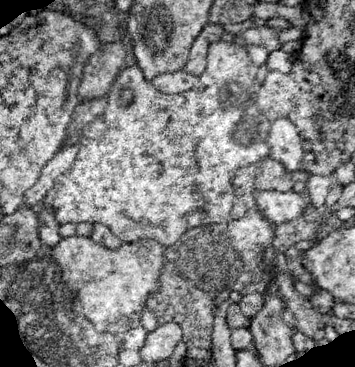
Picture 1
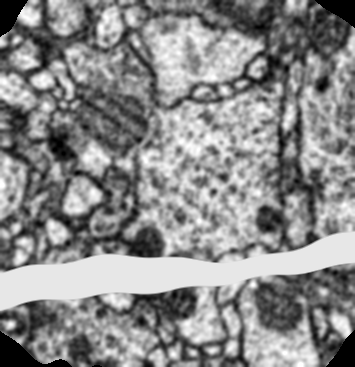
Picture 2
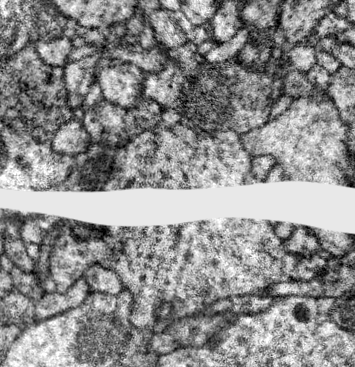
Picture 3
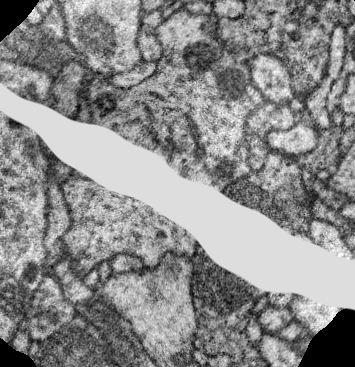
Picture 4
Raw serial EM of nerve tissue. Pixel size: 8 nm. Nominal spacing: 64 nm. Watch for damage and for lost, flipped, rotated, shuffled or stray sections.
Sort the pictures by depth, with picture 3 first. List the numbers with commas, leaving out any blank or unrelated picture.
3, 2, 1, 4

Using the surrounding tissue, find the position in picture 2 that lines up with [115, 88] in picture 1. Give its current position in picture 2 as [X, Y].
[278, 220]

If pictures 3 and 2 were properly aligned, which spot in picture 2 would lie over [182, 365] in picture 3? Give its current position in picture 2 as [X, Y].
[327, 211]

